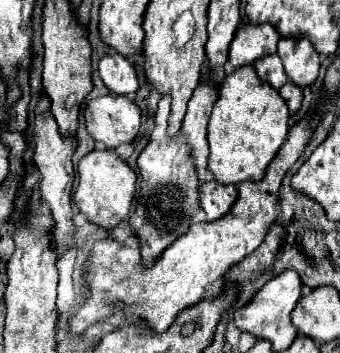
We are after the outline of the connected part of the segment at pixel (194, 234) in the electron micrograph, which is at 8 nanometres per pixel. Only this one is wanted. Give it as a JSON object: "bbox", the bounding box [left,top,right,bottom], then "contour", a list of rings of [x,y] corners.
{"bbox":[70,118,310,334],"contour":[[[310,118],[290,128],[286,142],[280,146],[280,152],[276,154],[272,164],[268,164],[264,178],[260,182],[242,182],[238,186],[238,198],[226,216],[216,222],[190,226],[190,230],[176,242],[172,242],[164,250],[160,260],[150,268],[142,264],[138,248],[126,248],[116,240],[94,242],[88,264],[84,266],[84,280],[88,284],[90,296],[72,314],[70,334],[82,334],[88,326],[106,320],[112,312],[132,314],[138,320],[146,322],[150,330],[166,332],[184,308],[202,300],[208,284],[220,280],[232,264],[240,262],[260,246],[268,228],[280,214],[278,188],[282,184],[282,178],[298,160],[310,136]]]}

